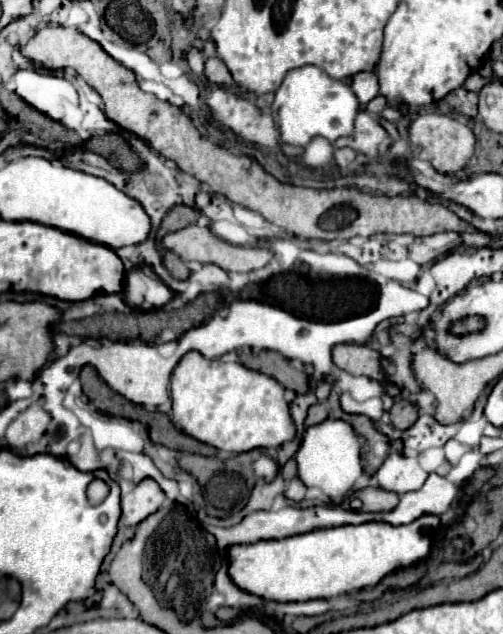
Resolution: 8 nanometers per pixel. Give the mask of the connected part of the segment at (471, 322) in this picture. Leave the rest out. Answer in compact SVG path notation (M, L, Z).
M468 316L464 320L458 320L458 322L452 322L450 324L450 332L454 334L472 334L472 332L480 332L484 328L484 320L480 316Z

